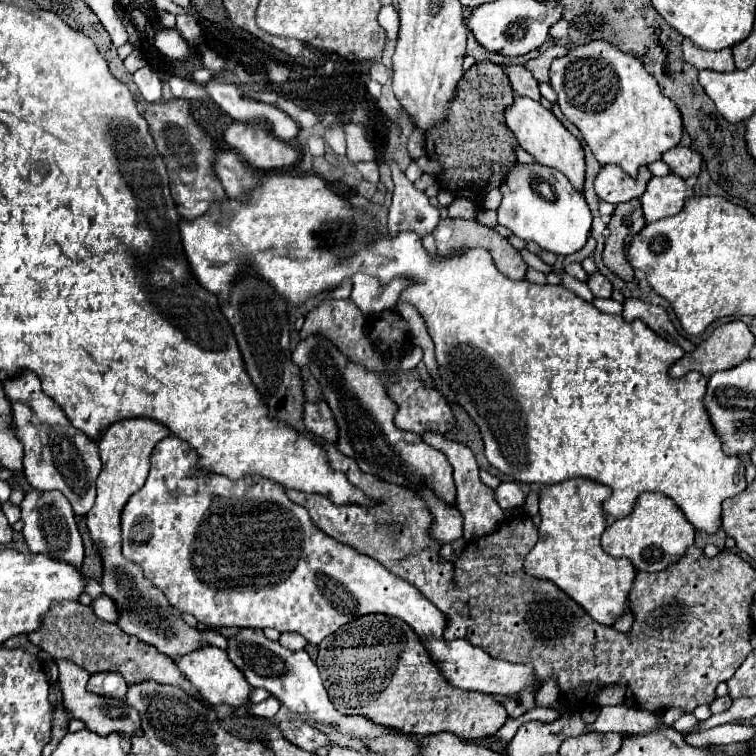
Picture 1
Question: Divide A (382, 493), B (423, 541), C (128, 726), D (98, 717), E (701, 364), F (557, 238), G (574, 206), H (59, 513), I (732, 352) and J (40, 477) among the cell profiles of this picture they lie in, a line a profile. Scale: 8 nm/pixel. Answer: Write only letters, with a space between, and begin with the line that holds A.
A B
C D
E I
F G
H
J

